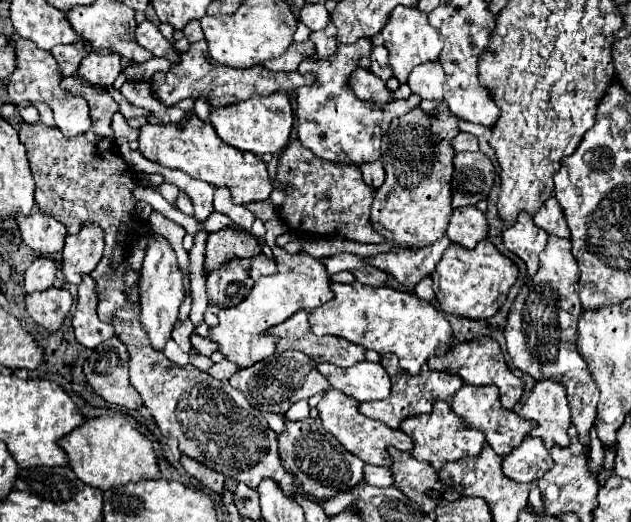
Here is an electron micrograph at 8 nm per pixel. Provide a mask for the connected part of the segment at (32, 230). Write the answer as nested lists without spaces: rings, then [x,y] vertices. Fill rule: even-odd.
[[[33,208],[29,216],[17,216],[17,224],[23,242],[39,256],[51,258],[61,252],[67,230],[55,218],[39,212],[39,208]]]

